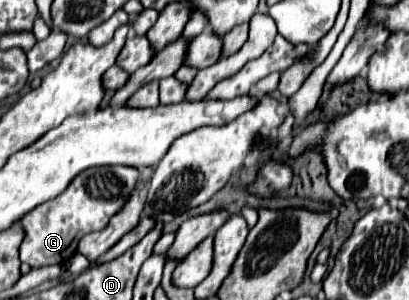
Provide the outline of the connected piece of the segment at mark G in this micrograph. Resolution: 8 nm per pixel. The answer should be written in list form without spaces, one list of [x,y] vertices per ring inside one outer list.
[[[102,166],[78,174],[68,190],[36,206],[32,212],[28,212],[28,216],[22,218],[26,236],[20,246],[20,260],[32,268],[68,262],[76,254],[80,238],[90,232],[104,230],[110,218],[124,208],[138,184],[138,176],[140,172],[130,166]]]

